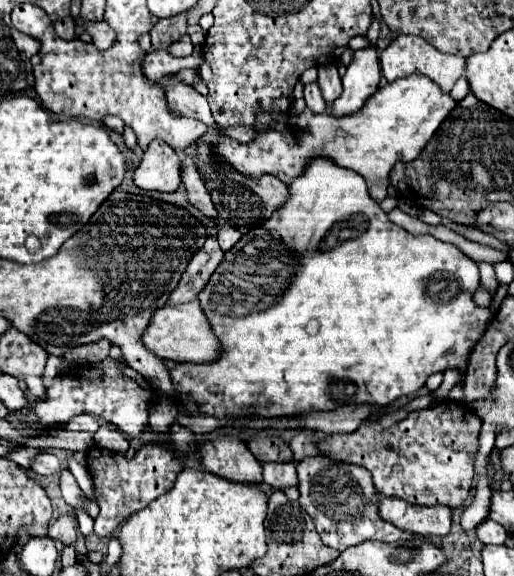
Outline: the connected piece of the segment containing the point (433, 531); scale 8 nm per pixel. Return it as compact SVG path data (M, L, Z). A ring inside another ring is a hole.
M383 497L379 501L379 515L397 529L423 537L443 537L451 529L451 509L443 505L421 507L395 497Z

